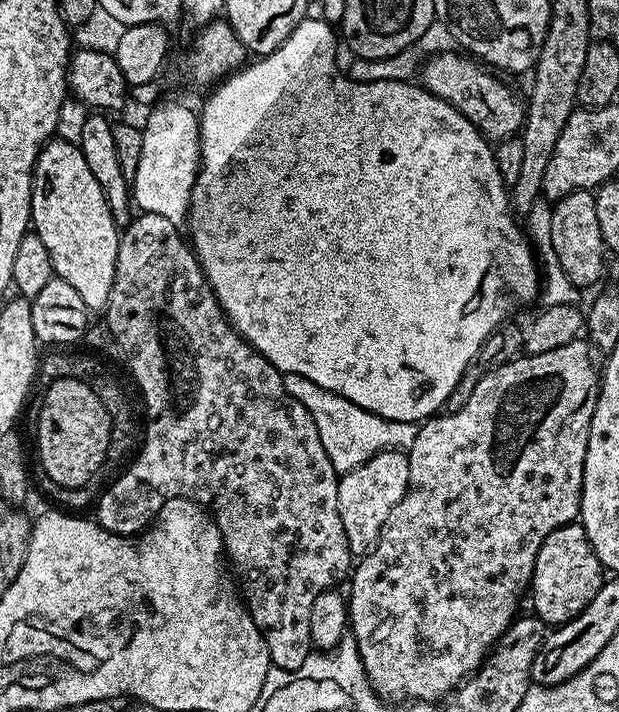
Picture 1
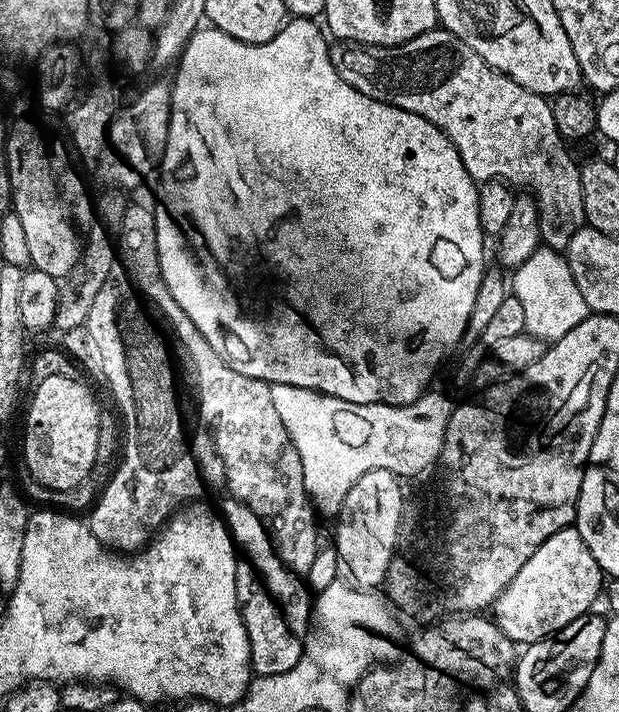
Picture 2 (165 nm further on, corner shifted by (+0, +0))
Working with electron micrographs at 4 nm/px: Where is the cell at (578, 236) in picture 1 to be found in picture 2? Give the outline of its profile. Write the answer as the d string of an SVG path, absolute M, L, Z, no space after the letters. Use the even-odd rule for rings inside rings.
M437 26L393 48L336 42L331 45L331 50L334 70L338 70L343 80L354 86L354 90L375 100L386 100L402 110L410 110L410 114L418 114L434 122L434 126L438 126L438 130L442 130L442 134L454 142L462 158L462 166L466 166L472 180L505 180L507 184L535 196L540 215L540 239L547 247L567 249L570 238L585 227L580 164L572 161L568 153L569 145L560 135L558 126L554 126L551 103L490 67L486 61L478 58L478 54L474 54L474 50L470 50L470 46L466 46L466 42L462 42L462 38Z

